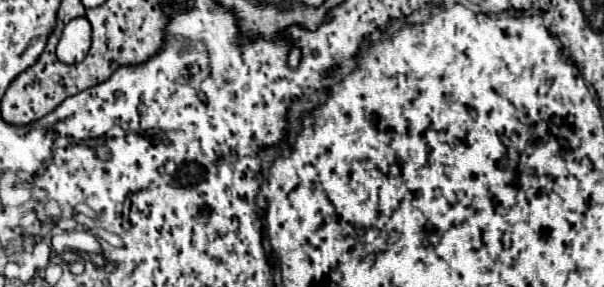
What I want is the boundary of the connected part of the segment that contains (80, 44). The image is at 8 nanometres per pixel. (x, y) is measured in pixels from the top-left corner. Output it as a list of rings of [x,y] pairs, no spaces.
[[[74,18],[74,22],[66,24],[60,36],[56,56],[60,62],[74,64],[86,56],[86,50],[90,50],[90,24],[86,18]]]

